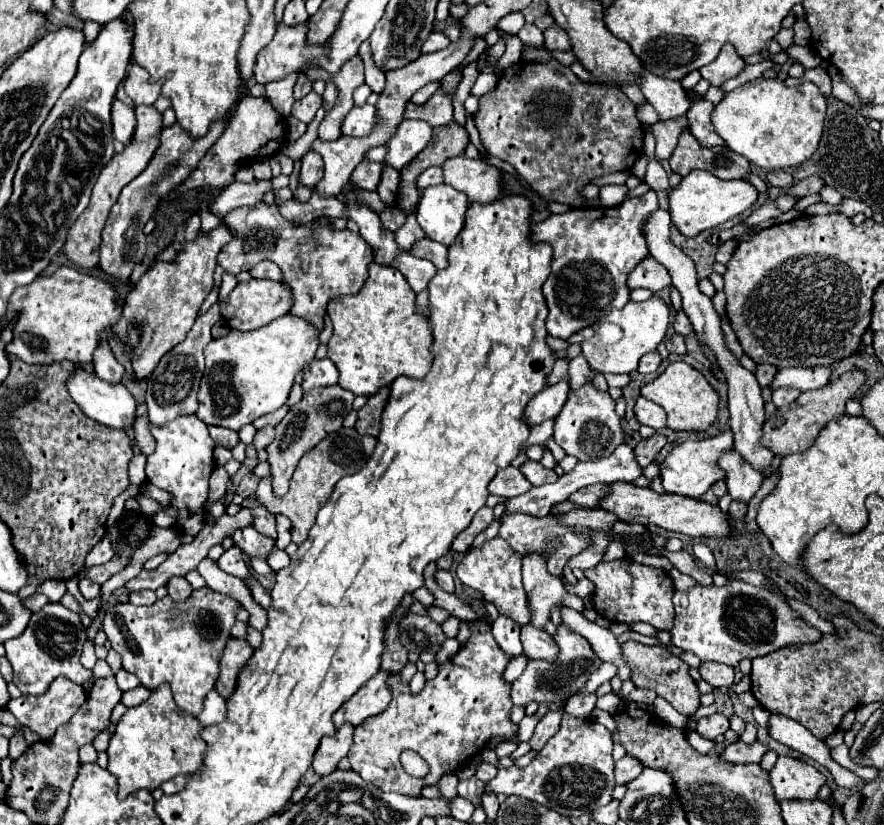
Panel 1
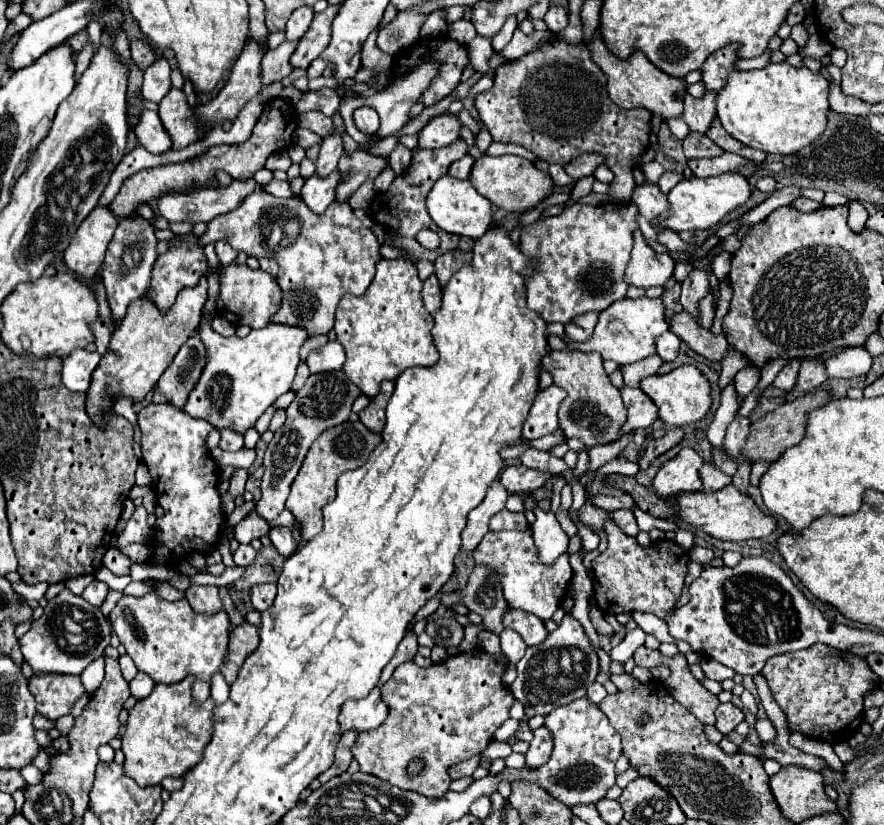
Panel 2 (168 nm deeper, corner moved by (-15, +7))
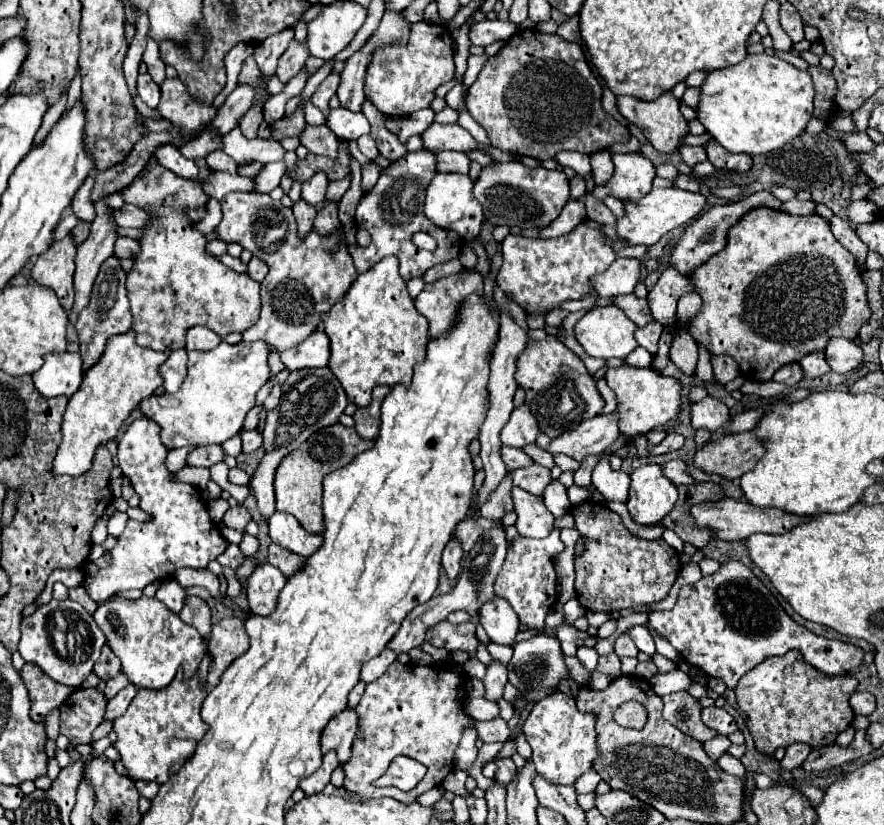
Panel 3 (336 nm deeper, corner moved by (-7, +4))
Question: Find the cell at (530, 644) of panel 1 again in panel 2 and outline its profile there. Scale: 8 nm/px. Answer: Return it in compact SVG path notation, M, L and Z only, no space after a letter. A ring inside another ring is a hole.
M509 609L507 615L503 617L503 623L505 623L505 627L519 631L519 635L523 635L525 643L529 643L529 645L541 645L549 637L545 623L531 613Z

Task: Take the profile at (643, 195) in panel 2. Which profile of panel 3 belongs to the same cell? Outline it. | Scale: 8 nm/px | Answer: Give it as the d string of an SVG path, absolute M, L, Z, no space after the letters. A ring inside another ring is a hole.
M611 154L615 172L607 186L597 186L593 196L603 200L613 194L619 200L639 200L653 188L655 166L643 154Z

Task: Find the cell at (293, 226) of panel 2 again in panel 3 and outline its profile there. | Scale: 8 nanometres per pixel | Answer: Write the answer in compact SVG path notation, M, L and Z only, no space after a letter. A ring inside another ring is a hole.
M231 192L221 200L221 206L223 220L217 226L219 240L239 242L269 266L269 274L261 282L261 318L241 336L247 342L263 340L277 350L289 350L317 330L321 314L331 310L357 278L347 246L339 246L339 236L335 234L321 238L313 230L303 242L299 242L291 208L285 208L269 194ZM331 246L337 246L337 252L329 252Z

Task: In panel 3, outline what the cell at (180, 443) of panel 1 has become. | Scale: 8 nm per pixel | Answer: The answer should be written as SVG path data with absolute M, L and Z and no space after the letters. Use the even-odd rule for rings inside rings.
M147 418L135 420L119 440L119 468L131 480L135 492L141 498L139 508L147 512L151 520L147 524L135 524L135 520L127 520L123 534L109 552L109 568L99 568L95 574L85 574L81 586L91 598L95 598L97 604L119 592L131 588L143 590L151 582L167 580L179 568L207 568L207 564L223 554L229 546L219 528L211 522L199 490L191 484L171 480L171 472L163 462L165 454L167 450L163 450L159 428Z

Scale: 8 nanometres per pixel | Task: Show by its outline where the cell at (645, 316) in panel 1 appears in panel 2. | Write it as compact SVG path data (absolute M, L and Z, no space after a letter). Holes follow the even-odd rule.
M639 297L639 299L621 299L619 303L613 303L607 307L607 311L599 313L597 327L593 331L593 337L585 343L573 343L571 339L562 337L571 350L595 351L605 361L611 359L617 365L629 365L643 361L651 355L655 355L655 339L663 335L669 329L667 325L667 309L661 297Z

